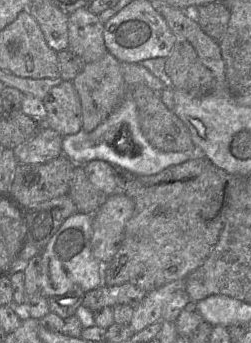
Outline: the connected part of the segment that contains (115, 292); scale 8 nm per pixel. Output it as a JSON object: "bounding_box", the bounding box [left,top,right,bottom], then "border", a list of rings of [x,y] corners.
{"bounding_box":[82,283,146,312],"border":[[[131,283],[116,286],[101,285],[82,295],[82,305],[93,312],[104,307],[113,308],[116,305],[129,305],[136,308],[146,294],[143,289]]]}

